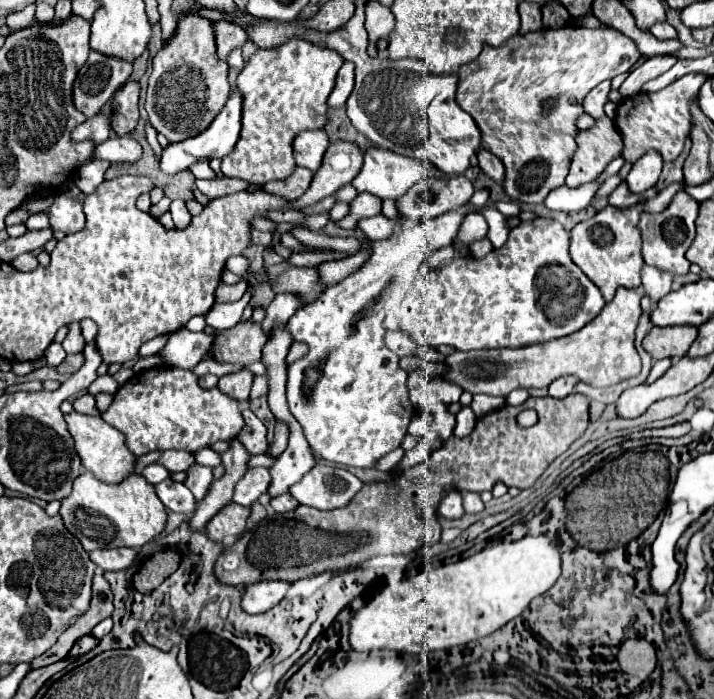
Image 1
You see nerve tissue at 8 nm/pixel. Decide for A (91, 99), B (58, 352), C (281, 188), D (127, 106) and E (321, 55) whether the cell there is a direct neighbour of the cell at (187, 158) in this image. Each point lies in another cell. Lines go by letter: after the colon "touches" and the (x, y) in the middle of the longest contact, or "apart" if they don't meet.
A: apart
B: apart
C: apart
D: apart
E: touches (240, 122)

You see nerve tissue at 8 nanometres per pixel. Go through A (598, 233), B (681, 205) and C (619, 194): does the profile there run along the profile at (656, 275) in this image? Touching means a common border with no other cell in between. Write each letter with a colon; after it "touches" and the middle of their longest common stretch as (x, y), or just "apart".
A: touches (640, 275)
B: touches (660, 268)
C: apart

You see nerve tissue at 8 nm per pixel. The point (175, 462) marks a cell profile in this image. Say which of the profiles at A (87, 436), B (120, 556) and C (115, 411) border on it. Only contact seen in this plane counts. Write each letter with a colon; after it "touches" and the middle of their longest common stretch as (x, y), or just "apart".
A: touches (136, 464)
B: apart
C: touches (165, 450)

